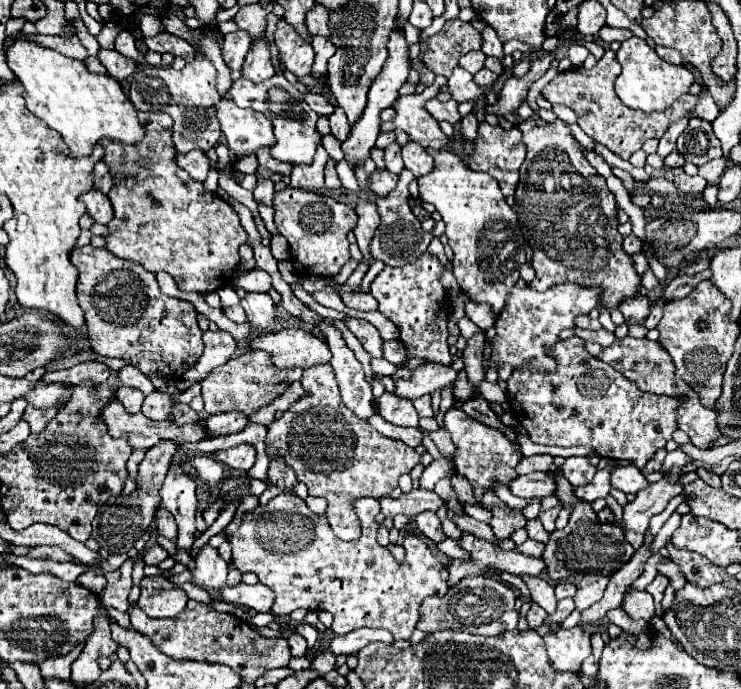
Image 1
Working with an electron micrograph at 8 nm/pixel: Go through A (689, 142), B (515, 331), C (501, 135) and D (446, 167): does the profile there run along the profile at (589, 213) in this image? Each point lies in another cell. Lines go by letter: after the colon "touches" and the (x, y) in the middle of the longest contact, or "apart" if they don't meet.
A: apart
B: touches (570, 282)
C: touches (524, 157)
D: touches (519, 225)

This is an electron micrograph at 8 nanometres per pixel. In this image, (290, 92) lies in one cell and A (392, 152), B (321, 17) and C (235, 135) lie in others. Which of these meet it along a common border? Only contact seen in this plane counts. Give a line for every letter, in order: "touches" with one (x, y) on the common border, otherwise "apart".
A: apart
B: apart
C: touches (258, 112)

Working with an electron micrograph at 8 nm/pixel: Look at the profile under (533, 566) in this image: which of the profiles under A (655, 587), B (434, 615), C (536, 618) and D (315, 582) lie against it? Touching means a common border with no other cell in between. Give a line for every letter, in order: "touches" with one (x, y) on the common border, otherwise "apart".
A: apart
B: touches (471, 576)
C: apart
D: touches (448, 576)

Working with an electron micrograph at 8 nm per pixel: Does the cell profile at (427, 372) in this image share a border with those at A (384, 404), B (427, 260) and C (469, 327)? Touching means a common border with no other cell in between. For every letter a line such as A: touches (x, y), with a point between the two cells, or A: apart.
A: touches (402, 397)
B: touches (438, 362)
C: apart

